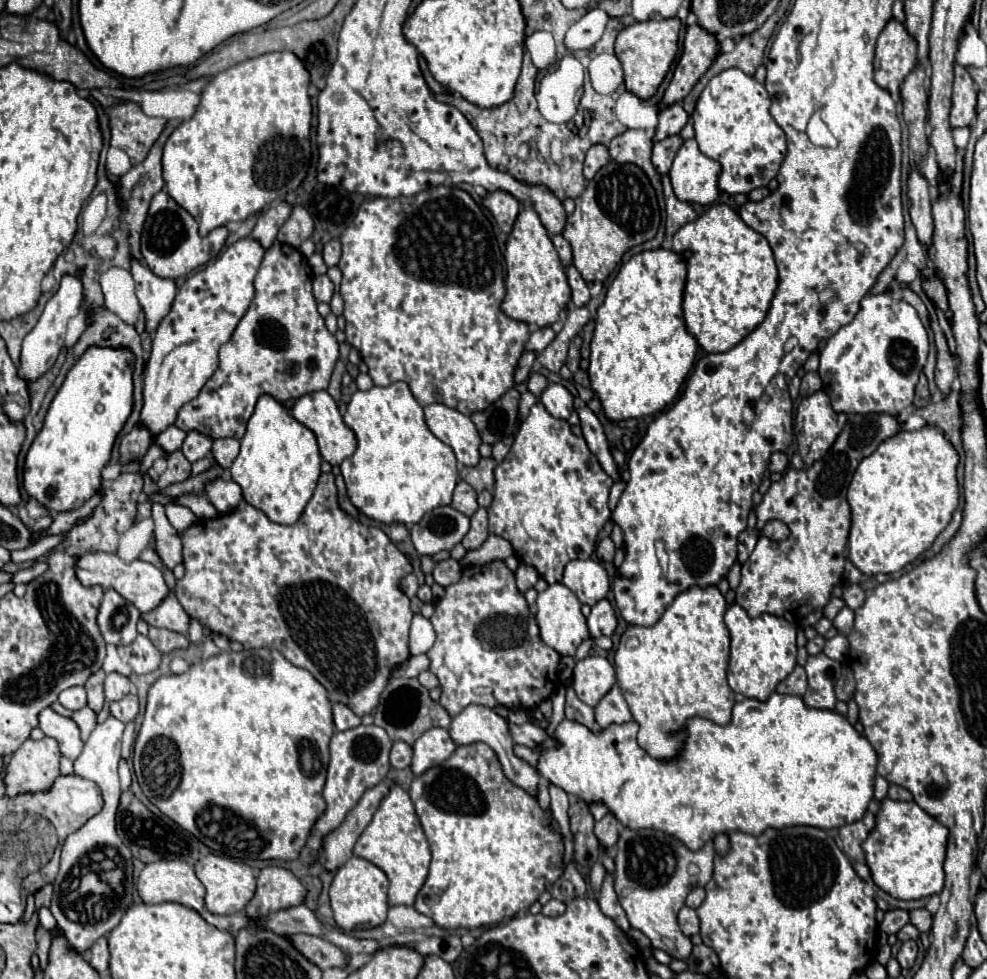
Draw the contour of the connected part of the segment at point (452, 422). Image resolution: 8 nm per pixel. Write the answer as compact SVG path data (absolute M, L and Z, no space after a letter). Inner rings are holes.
M433 403L425 407L425 421L431 433L441 439L445 445L453 449L457 455L459 465L477 465L481 455L479 455L479 445L481 437L473 425L473 421L459 413L457 409L451 409L441 403Z

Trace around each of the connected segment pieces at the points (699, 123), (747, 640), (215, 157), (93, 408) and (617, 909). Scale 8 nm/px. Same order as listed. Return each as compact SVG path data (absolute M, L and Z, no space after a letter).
M727 69L715 75L703 93L699 95L699 101L695 105L693 113L693 127L695 127L695 141L699 143L699 149L721 163L723 171L719 177L719 189L725 193L749 193L757 187L767 187L767 183L777 175L781 161L785 159L785 133L775 123L775 119L769 113L771 99L763 83L755 81L755 77L745 75L739 69Z
M733 603L727 609L725 625L731 631L731 661L729 661L729 671L727 671L731 689L745 697L765 701L775 691L777 683L783 681L797 665L795 625L791 625L787 619L781 619L769 613L763 613L751 619L747 611L737 603Z
M281 51L281 53L265 53L259 55L255 59L247 59L243 63L237 63L221 73L217 73L207 87L201 93L201 103L195 111L195 115L187 121L183 121L167 139L165 147L163 147L163 179L165 179L165 187L169 191L169 195L185 209L189 211L195 221L199 223L199 235L205 237L207 233L211 233L213 229L227 225L229 221L245 221L249 215L259 213L261 209L265 209L267 205L271 205L275 199L283 199L289 191L293 191L307 175L309 163L311 163L311 143L309 143L309 129L311 129L311 99L307 93L309 87L309 73L303 67L303 63L295 57L295 53L291 51Z
M91 347L67 373L57 391L43 429L27 451L23 487L29 497L53 511L79 509L101 485L101 469L133 409L133 355L127 349Z
M607 873L605 875L605 879L603 879L603 887L601 887L601 891L599 891L599 907L601 907L601 911L607 915L607 917L611 917L611 919L615 919L615 923L627 933L629 931L629 921L627 921L627 917L625 917L625 913L623 913L623 907L619 905L619 899L617 899L617 893L615 893L615 875L613 873Z

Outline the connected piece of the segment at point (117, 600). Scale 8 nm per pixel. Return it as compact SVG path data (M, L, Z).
M107 589L99 607L99 627L101 635L107 643L113 645L129 645L137 637L137 621L141 619L141 611L131 605L131 601L123 599L115 589Z

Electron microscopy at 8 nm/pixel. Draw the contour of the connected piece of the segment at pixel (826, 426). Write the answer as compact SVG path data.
M817 391L803 399L795 421L795 437L805 465L813 465L829 451L845 421L845 413L835 413L835 409L831 409L827 393Z

